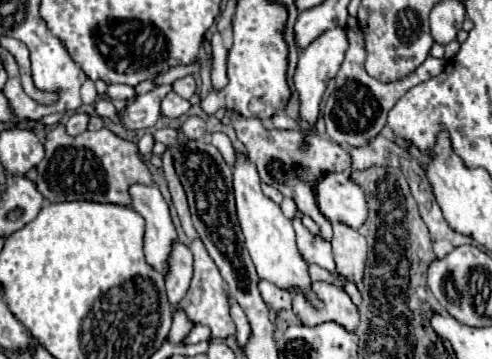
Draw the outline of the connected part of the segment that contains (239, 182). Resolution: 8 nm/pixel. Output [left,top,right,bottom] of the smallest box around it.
[234,154,322,308]

